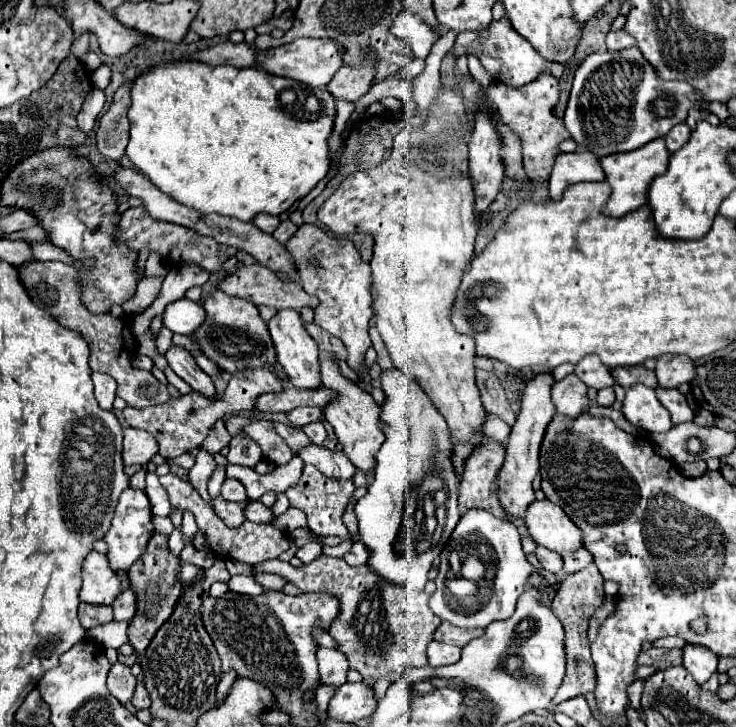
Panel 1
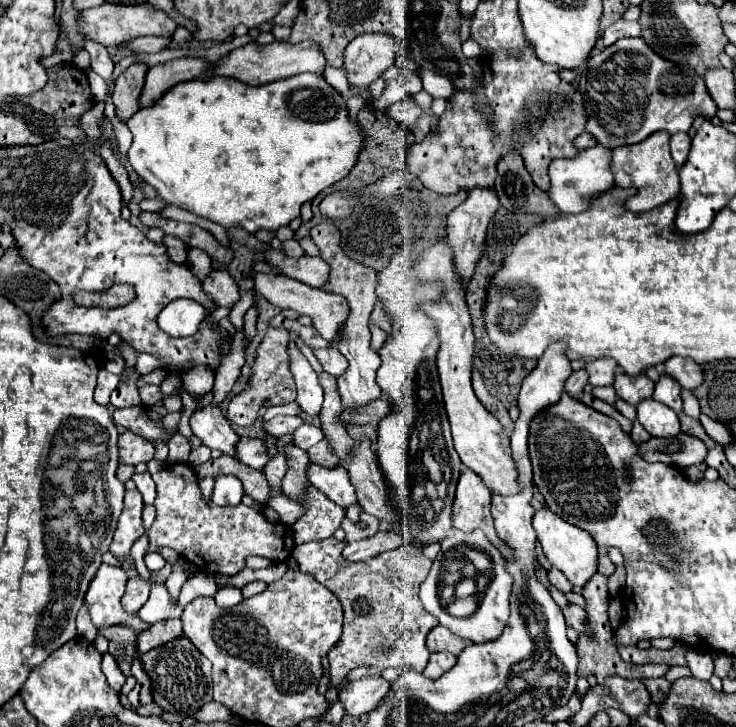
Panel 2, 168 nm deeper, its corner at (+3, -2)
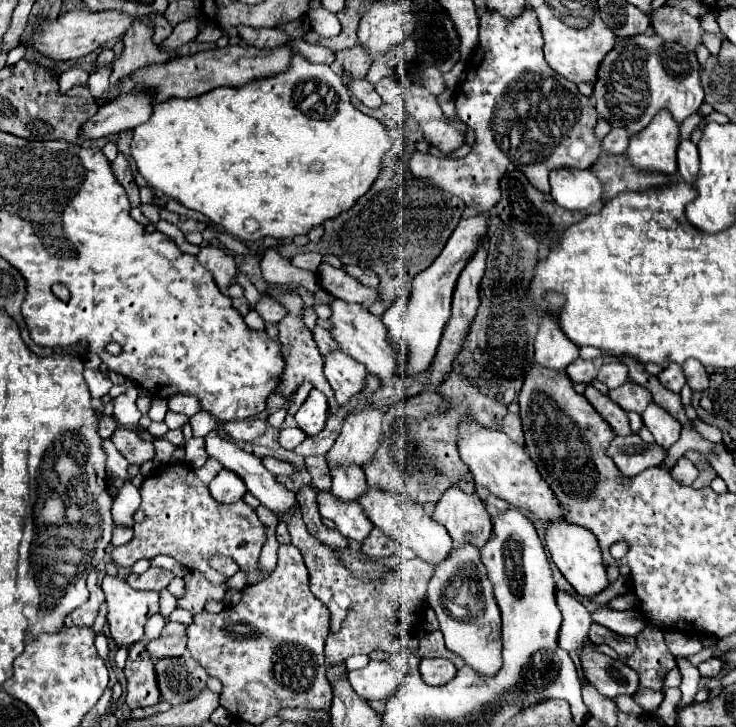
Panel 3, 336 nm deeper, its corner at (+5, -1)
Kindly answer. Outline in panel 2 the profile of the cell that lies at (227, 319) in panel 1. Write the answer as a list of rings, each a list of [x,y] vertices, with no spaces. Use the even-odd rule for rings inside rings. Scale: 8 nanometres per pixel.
[[[214,267],[210,271],[210,275],[202,281],[202,287],[206,291],[206,295],[210,299],[214,299],[214,303],[218,307],[232,307],[238,299],[240,299],[240,293],[238,293],[238,285],[236,281],[232,279],[232,275],[228,273],[228,269],[218,269]]]

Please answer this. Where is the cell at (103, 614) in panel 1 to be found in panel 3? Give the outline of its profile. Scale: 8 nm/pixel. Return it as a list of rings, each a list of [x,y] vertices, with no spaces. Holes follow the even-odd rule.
[[[144,640],[128,646],[128,662],[124,666],[124,674],[128,680],[126,704],[130,708],[142,708],[160,702],[154,662],[146,652]]]

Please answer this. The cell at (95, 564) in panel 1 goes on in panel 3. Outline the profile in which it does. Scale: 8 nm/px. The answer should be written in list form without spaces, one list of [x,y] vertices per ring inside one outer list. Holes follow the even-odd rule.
[[[104,576],[102,590],[106,594],[110,634],[120,646],[138,642],[144,636],[146,620],[160,610],[158,592],[134,590],[116,576]]]

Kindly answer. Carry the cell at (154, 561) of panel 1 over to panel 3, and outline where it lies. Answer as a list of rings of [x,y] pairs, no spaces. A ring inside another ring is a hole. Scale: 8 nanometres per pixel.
[[[166,622],[160,638],[150,640],[146,644],[148,654],[158,660],[158,658],[168,658],[168,656],[182,656],[186,652],[186,626],[180,622]]]

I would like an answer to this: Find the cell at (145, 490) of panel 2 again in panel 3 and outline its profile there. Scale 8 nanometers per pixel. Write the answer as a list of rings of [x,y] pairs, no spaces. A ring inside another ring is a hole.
[[[102,440],[102,444],[104,444],[104,450],[106,450],[106,454],[108,454],[108,462],[106,462],[106,470],[110,470],[110,472],[114,472],[122,482],[128,482],[128,480],[132,480],[130,476],[128,476],[128,468],[130,468],[130,462],[126,462],[126,458],[124,456],[120,456],[120,452],[114,448],[114,444],[110,442],[110,440]]]

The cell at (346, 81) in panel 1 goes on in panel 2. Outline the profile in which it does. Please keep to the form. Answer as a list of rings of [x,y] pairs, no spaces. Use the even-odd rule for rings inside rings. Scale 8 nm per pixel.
[[[366,33],[358,35],[344,51],[344,69],[348,83],[356,87],[370,87],[388,67],[394,65],[396,53],[400,51],[392,35]]]

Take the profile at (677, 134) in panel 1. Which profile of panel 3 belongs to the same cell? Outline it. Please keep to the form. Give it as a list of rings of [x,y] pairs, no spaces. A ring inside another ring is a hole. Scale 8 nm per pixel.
[[[680,140],[678,144],[678,174],[692,184],[692,178],[696,178],[698,170],[698,148],[692,144],[692,140]]]

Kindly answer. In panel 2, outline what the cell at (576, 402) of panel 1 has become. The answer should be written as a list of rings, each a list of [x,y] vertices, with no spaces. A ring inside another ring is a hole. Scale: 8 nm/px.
[[[580,369],[580,371],[572,371],[572,375],[568,377],[568,381],[566,381],[566,393],[570,395],[570,397],[574,397],[574,399],[580,399],[580,395],[582,395],[582,389],[584,389],[584,385],[588,383],[588,375],[586,375],[586,369]]]

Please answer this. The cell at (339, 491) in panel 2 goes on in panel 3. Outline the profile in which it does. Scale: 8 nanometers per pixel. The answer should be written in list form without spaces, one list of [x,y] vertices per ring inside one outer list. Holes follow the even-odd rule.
[[[316,490],[316,494],[322,518],[334,520],[336,530],[342,532],[346,538],[362,542],[374,528],[356,500],[340,500],[330,490]]]

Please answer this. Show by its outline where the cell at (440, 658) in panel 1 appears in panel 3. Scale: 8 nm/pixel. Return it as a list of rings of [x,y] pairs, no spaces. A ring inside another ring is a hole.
[[[424,658],[420,662],[420,674],[430,686],[442,686],[454,678],[456,666],[446,658]]]

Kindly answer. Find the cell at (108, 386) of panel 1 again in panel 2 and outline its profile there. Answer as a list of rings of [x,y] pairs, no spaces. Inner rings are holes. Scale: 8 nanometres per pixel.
[[[100,369],[100,373],[98,373],[98,385],[96,385],[96,391],[94,391],[94,401],[100,403],[100,405],[108,405],[110,393],[118,387],[118,383],[120,383],[118,375],[112,375],[106,369]]]

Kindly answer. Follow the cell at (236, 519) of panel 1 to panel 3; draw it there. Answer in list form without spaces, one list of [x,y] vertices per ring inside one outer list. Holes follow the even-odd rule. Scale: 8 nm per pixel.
[[[208,458],[208,462],[206,462],[202,468],[196,468],[196,474],[198,474],[198,478],[200,478],[204,484],[210,484],[210,480],[212,480],[220,470],[222,470],[220,462]]]

